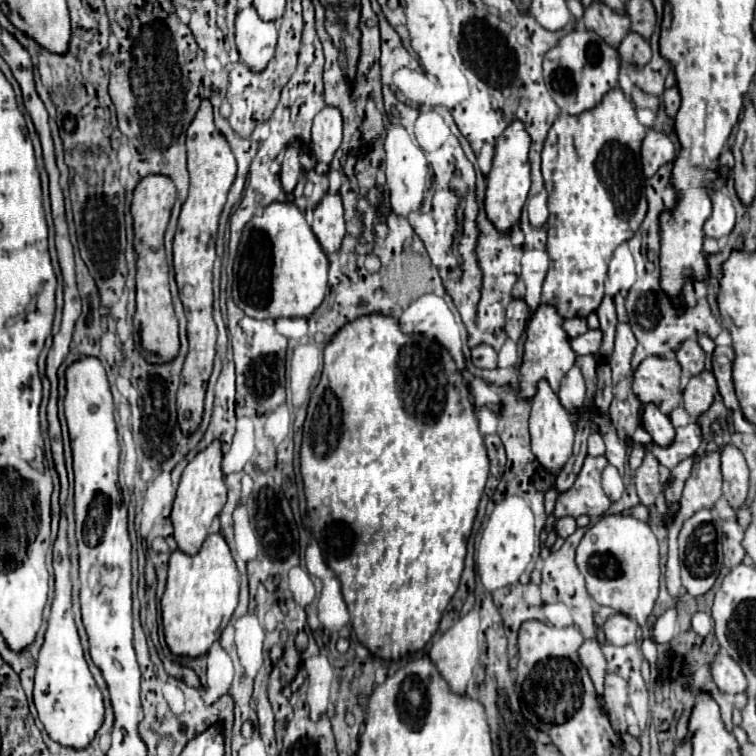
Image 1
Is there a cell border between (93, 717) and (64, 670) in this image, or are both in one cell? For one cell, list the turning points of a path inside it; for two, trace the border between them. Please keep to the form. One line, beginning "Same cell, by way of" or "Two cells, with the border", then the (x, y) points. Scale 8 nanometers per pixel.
Same cell, by way of (79, 694)

